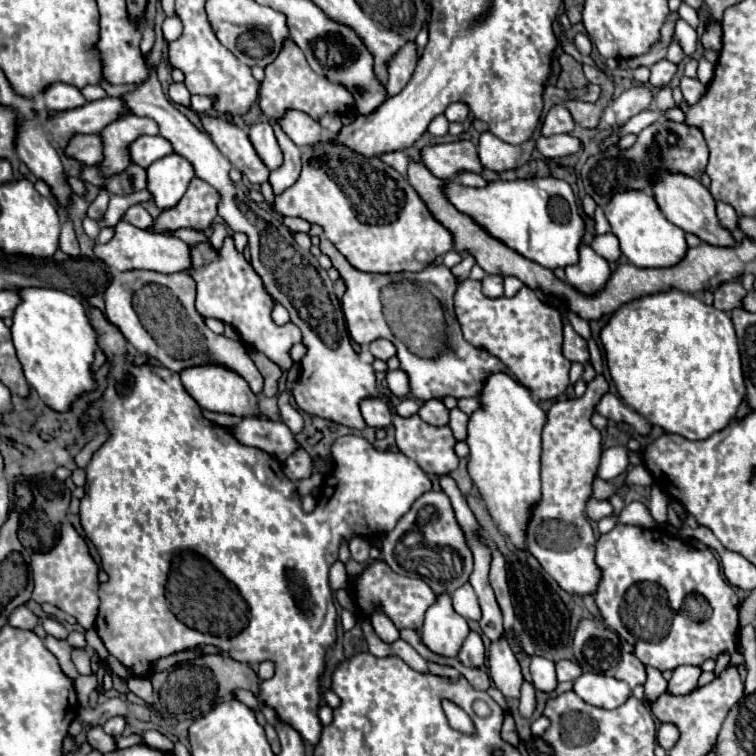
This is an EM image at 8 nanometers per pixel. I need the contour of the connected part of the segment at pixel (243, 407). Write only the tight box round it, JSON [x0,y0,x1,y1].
[181,366,261,418]

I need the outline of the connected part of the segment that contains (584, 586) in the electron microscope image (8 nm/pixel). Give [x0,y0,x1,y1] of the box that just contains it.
[527,376,607,596]

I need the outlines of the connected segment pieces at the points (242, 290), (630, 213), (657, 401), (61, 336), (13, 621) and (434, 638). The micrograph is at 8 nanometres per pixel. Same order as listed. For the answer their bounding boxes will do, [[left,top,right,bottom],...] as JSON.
[[193,238,301,370],[605,192,687,268],[601,288,745,440],[11,288,97,412],[9,608,39,630],[421,594,467,658]]

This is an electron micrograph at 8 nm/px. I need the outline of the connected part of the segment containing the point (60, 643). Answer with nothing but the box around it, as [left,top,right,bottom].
[45,636,79,680]

